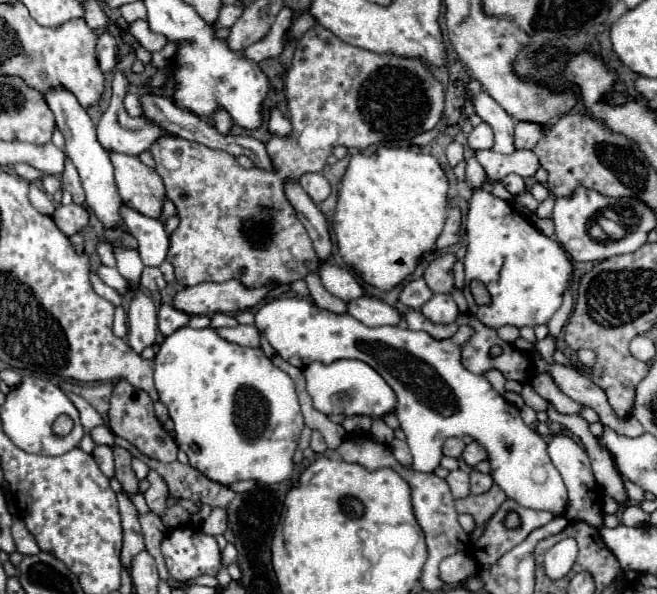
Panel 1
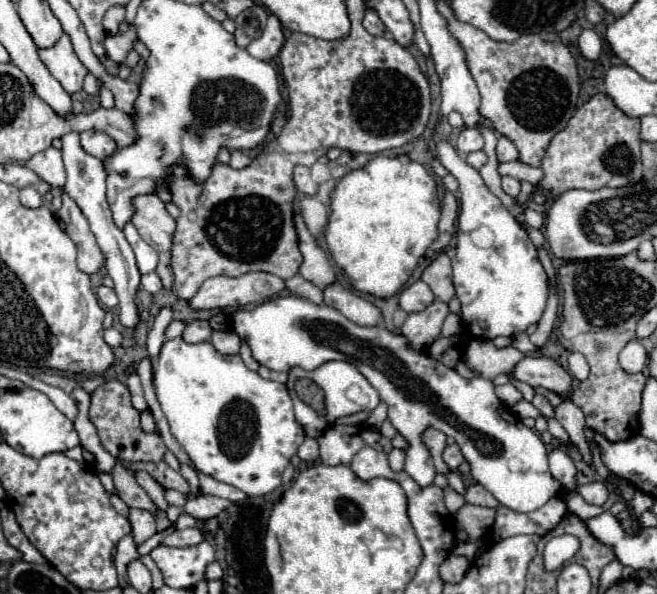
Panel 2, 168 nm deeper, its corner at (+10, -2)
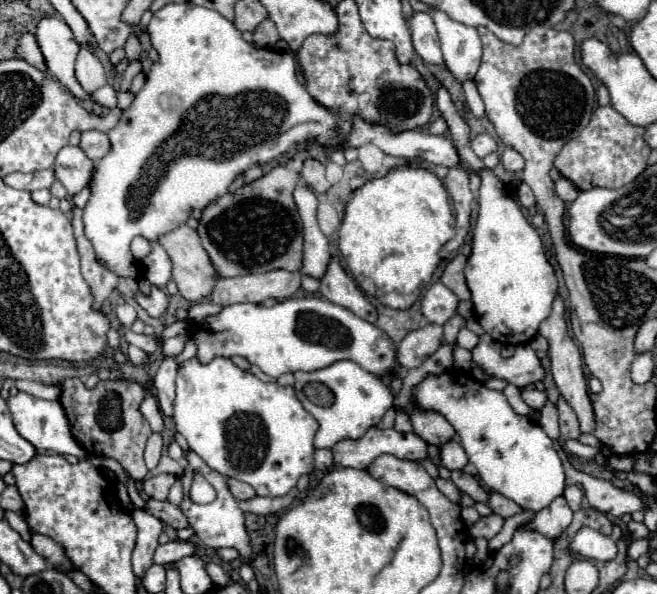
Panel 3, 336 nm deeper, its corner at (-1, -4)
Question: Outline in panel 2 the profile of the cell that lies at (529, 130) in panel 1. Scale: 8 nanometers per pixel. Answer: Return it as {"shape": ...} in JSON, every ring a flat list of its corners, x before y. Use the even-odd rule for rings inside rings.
{"shape":[[499,135,499,143,497,143,497,159,499,159,499,161,515,161,517,157,519,157,519,153,517,153,515,145,513,145,507,137]]}

